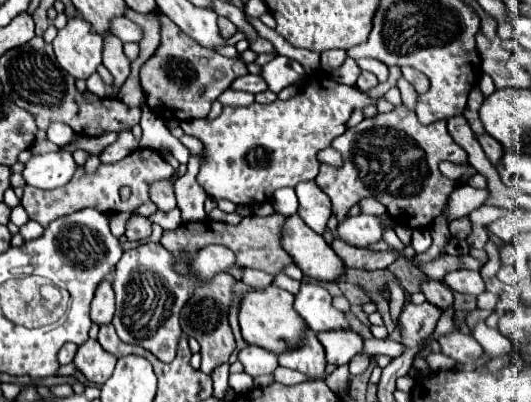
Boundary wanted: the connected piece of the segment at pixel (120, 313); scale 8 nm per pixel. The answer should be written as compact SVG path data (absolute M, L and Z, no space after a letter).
M141 243L135 249L123 253L115 269L113 291L115 291L115 317L113 327L121 341L141 345L143 349L151 351L159 361L171 363L175 359L181 327L179 327L179 311L185 301L191 297L191 291L197 285L207 283L213 275L227 271L235 263L235 255L227 251L227 247L211 245L205 247L195 255L191 267L195 273L179 275L173 271L173 259L169 251L161 243Z

